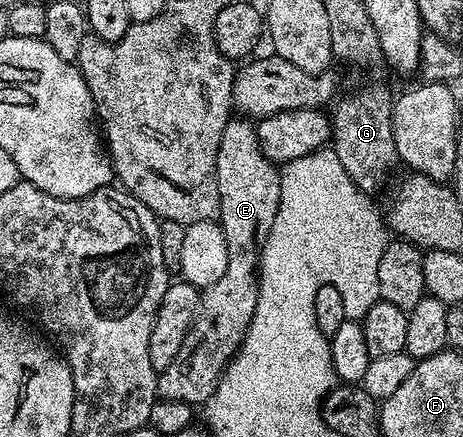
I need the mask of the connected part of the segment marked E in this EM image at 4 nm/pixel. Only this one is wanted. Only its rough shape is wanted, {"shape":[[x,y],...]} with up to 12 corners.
{"shape":[[234,117],[217,157],[227,272],[201,290],[158,399],[212,396],[259,296],[281,171]]}

